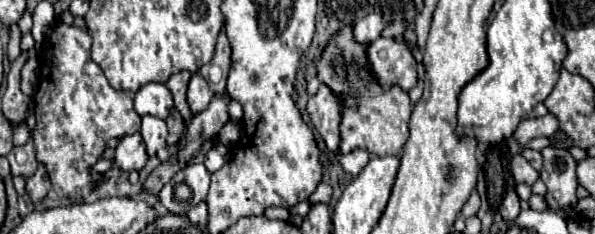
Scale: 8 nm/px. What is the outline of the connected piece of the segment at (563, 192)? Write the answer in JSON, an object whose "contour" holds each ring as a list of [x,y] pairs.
{"contour":[[[546,147],[542,149],[544,169],[540,171],[540,179],[546,183],[546,203],[552,211],[558,209],[576,209],[576,161],[566,149]]]}

